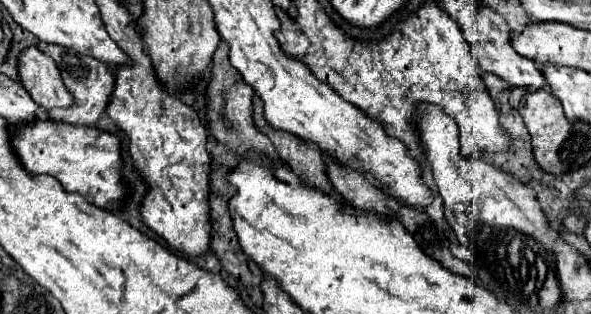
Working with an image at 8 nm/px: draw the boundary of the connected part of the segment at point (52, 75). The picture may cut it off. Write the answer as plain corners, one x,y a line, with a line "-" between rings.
29,46
19,54
17,72
21,84
31,92
33,100
39,106
47,110
71,106
71,94
63,86
55,62
37,46

